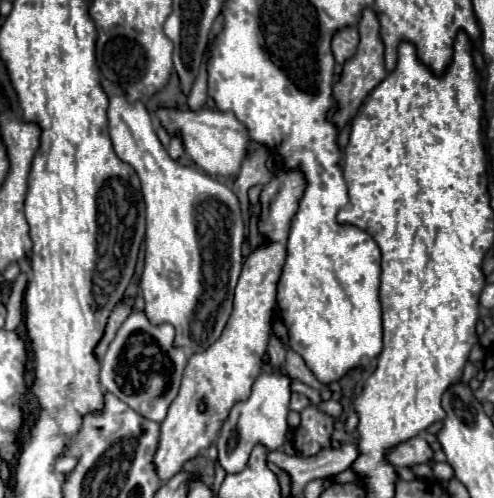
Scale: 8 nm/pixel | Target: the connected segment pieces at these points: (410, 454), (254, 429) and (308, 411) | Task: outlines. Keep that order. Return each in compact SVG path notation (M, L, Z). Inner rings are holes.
M414 436L406 442L400 442L394 448L390 448L390 452L386 454L386 460L392 466L414 466L428 462L430 458L432 458L432 450L422 436Z
M286 372L280 374L260 374L252 386L252 394L248 400L236 402L226 418L226 426L220 430L218 438L218 458L226 472L240 472L248 464L252 446L256 442L264 444L268 450L278 450L284 444L286 438L286 416L290 406L290 394L292 394L292 378Z
M314 404L302 410L302 422L294 432L294 448L300 456L316 456L320 450L332 446L334 422L330 414L320 412Z

